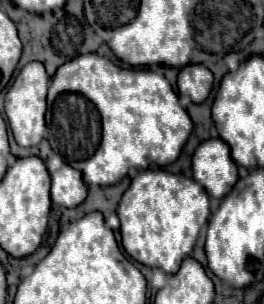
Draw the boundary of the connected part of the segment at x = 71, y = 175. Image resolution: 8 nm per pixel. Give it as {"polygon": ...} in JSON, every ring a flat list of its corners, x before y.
{"polygon":[[63,164,61,170,57,170,51,176,51,200,65,208,75,208,87,198,87,186,83,182,81,172,71,168,69,164]]}

